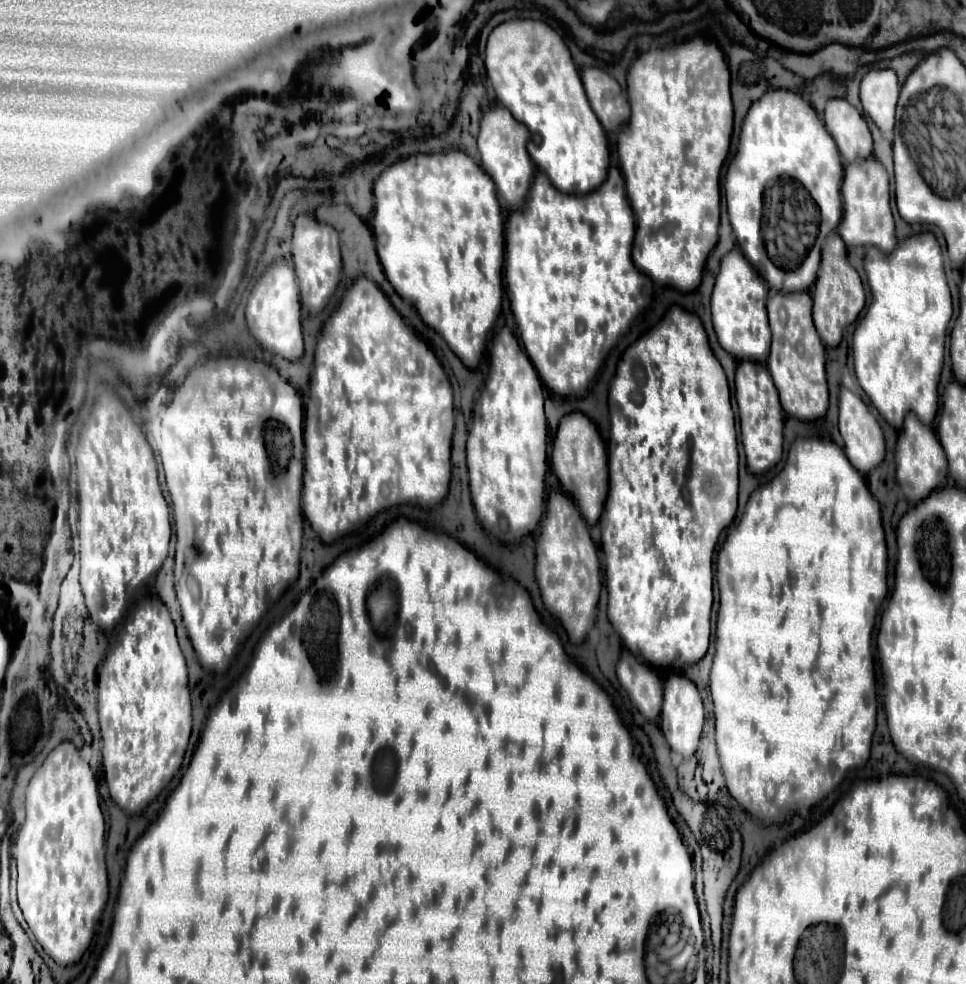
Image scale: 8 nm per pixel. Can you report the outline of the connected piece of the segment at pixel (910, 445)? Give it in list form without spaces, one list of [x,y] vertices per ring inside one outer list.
[[[908,416],[908,420],[904,420],[904,428],[896,442],[896,480],[902,492],[906,494],[908,500],[922,500],[940,484],[944,484],[946,474],[948,474],[948,464],[936,434],[924,424],[920,424],[916,416]]]

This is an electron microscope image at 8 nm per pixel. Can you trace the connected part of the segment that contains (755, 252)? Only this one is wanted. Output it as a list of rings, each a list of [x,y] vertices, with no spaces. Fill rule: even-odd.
[[[774,90],[766,92],[760,100],[752,104],[742,124],[738,152],[730,162],[724,180],[724,192],[736,242],[772,290],[800,292],[814,282],[820,264],[820,248],[826,236],[840,224],[842,218],[842,178],[844,166],[842,160],[838,160],[836,142],[824,128],[824,122],[818,118],[816,110],[806,100],[802,100],[800,94],[790,90]],[[778,174],[792,174],[810,192],[820,208],[820,230],[816,244],[808,252],[802,266],[796,268],[796,272],[786,272],[774,266],[766,254],[762,240],[762,194],[766,184]]]

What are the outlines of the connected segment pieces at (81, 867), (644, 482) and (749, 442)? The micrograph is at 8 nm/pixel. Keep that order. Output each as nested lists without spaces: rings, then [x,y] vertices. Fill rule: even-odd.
[[[64,740],[34,772],[26,788],[26,820],[18,830],[16,842],[10,846],[10,856],[18,866],[18,904],[22,914],[44,952],[60,966],[74,964],[82,958],[94,936],[94,926],[106,906],[108,878],[104,862],[104,834],[106,824],[100,810],[96,776],[84,758],[76,754],[76,746]]]
[[[672,306],[664,318],[652,328],[652,332],[644,334],[638,342],[634,342],[620,358],[616,376],[608,390],[608,410],[610,410],[610,446],[608,446],[608,464],[610,464],[610,484],[608,484],[608,498],[604,504],[604,512],[600,518],[602,530],[602,550],[606,556],[606,590],[608,590],[608,620],[620,634],[622,642],[628,644],[632,654],[638,654],[640,660],[652,666],[670,666],[670,664],[694,664],[698,662],[710,642],[710,614],[712,614],[712,558],[720,534],[732,526],[736,512],[738,512],[738,442],[736,442],[736,426],[734,426],[734,412],[730,406],[730,390],[726,382],[726,374],[716,360],[706,330],[700,318],[680,306]],[[640,364],[646,372],[646,384],[640,386],[632,370]],[[632,394],[640,394],[642,402],[634,402]]]
[[[746,360],[746,362],[738,364],[738,370],[736,370],[736,402],[738,404],[740,432],[748,468],[754,474],[762,474],[770,466],[776,466],[782,458],[782,426],[784,426],[784,412],[780,408],[778,392],[776,392],[776,386],[772,384],[772,376],[770,376],[770,372],[766,370],[764,364],[752,362],[752,360]]]

